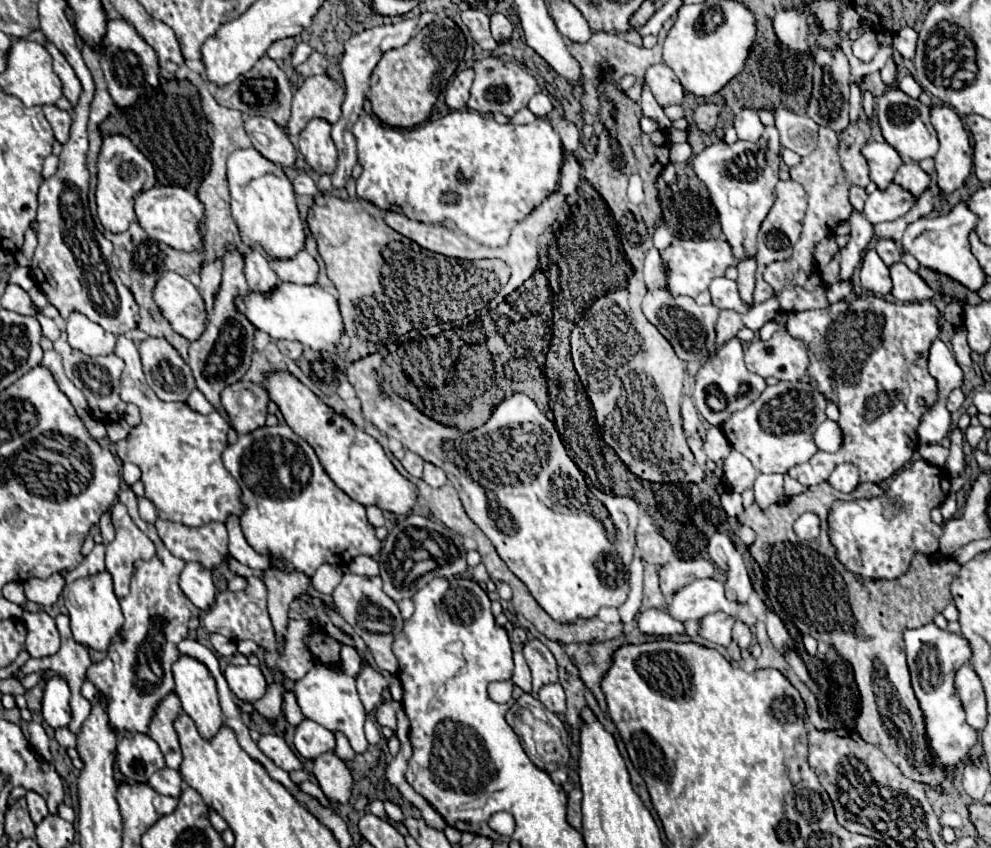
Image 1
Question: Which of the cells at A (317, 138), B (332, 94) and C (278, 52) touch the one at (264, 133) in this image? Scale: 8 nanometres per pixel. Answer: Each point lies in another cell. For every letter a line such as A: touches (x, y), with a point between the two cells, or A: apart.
A: touches (297, 149)
B: touches (287, 133)
C: apart

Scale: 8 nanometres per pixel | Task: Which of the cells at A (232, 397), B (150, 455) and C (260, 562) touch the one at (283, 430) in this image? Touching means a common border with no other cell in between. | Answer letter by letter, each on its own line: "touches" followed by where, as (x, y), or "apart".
A: touches (252, 431)
B: touches (234, 479)
C: touches (247, 541)

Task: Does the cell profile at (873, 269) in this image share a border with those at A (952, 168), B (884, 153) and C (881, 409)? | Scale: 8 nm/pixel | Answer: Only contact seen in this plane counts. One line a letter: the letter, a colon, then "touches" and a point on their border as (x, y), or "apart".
A: apart
B: apart
C: touches (875, 294)

